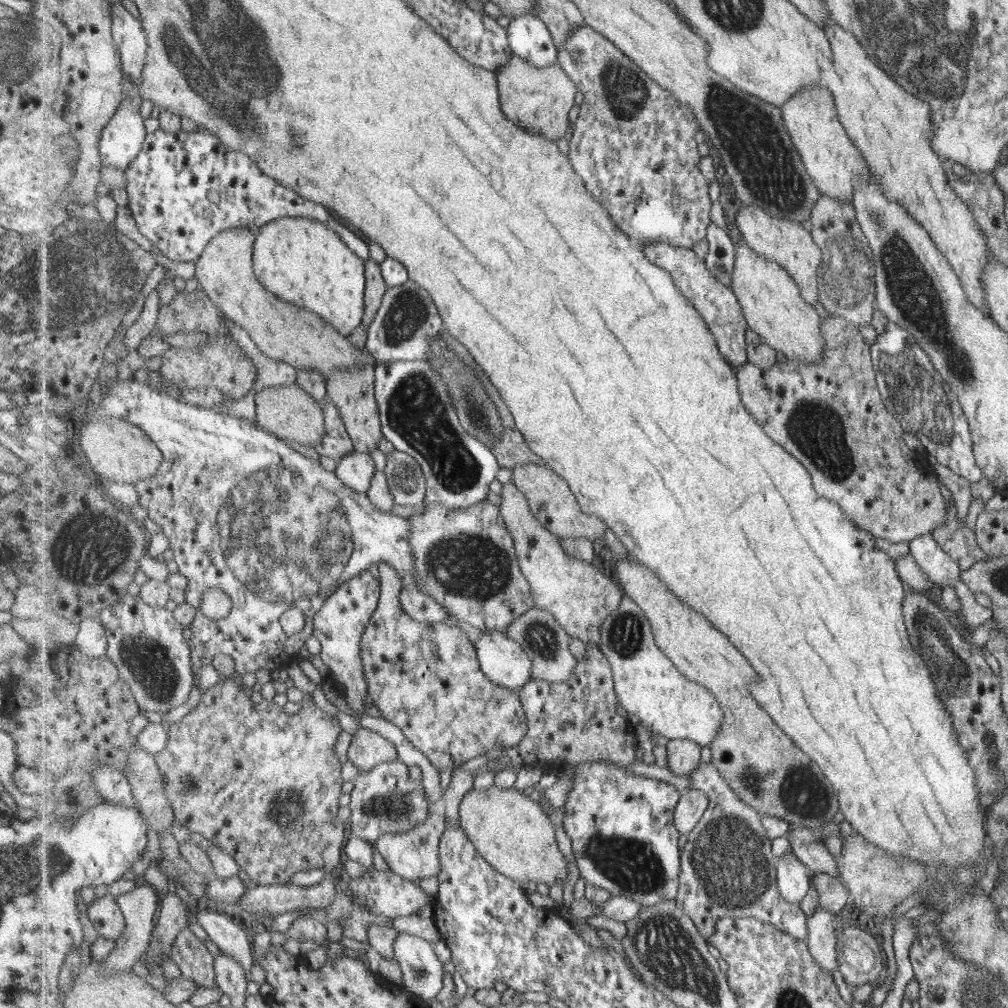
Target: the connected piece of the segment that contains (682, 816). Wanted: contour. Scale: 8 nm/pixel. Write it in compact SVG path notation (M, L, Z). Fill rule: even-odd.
M693 788L682 793L681 797L675 809L674 823L681 834L689 835L703 818L710 800L703 791Z

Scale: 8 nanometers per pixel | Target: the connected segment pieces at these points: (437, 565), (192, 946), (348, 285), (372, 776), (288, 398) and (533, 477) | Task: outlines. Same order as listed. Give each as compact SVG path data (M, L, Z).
M489 500L475 504L471 508L451 510L445 504L431 504L419 511L411 520L410 543L414 549L414 572L416 585L422 592L432 596L448 614L452 614L456 624L474 626L481 632L505 631L510 624L534 606L530 581L522 573L515 539L503 520L499 506Z
M189 928L181 930L171 944L171 958L180 969L181 976L193 980L199 987L219 989L216 979L215 956L207 950Z
M285 217L256 230L254 267L263 286L310 311L349 335L366 315L366 261L335 229L312 217Z
M395 760L377 765L355 777L349 804L350 832L352 836L364 838L375 844L380 836L389 832L409 832L425 822L429 816L429 805L424 778L411 778L407 764Z
M295 382L291 385L277 385L262 389L253 398L256 404L256 422L264 431L277 438L293 441L316 450L317 444L327 434L324 404L319 404L309 392Z
M525 463L512 469L517 488L527 497L533 515L541 524L561 538L597 540L603 538L607 525L595 515L583 512L570 484L548 465Z

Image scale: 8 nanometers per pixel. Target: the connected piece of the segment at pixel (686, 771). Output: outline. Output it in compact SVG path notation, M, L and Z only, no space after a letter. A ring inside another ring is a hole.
M691 739L672 740L667 747L669 770L676 775L690 775L702 763L703 746Z

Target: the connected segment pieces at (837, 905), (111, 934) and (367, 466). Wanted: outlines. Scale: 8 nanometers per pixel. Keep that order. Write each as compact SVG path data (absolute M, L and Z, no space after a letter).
M823 873L813 874L813 877L812 887L817 892L819 904L833 914L838 912L841 914L843 908L847 906L850 894L844 882Z
M109 894L95 898L88 907L88 917L101 938L117 941L126 931L126 916L118 900Z
M351 452L337 461L334 470L343 482L360 493L370 490L375 473L375 462L369 453Z

